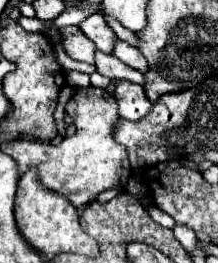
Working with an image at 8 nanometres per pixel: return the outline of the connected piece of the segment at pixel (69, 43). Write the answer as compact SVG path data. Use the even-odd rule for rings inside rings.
M62 27L60 31L64 35L64 51L76 61L94 65L94 43L80 31L80 27Z

